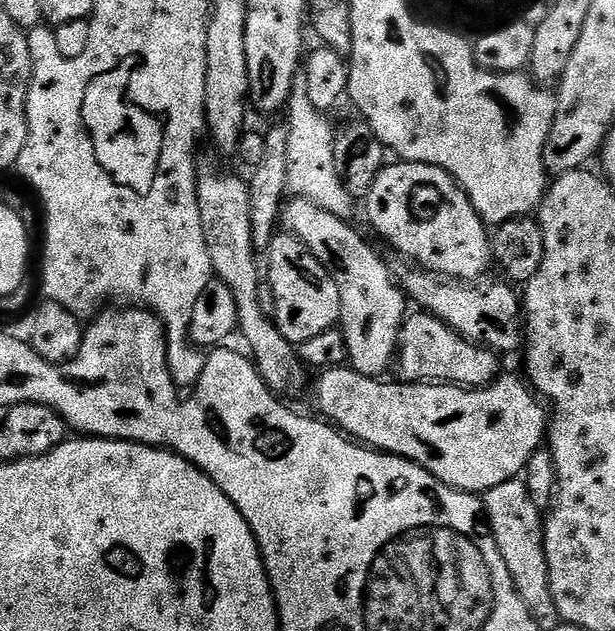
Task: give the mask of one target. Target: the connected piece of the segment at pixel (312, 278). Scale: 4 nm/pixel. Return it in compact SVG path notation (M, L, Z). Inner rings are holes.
M275 234L268 248L270 254L270 275L272 293L276 297L276 313L272 316L278 332L295 345L312 341L320 333L333 331L339 326L342 310L340 309L340 289L336 289L333 275L316 261L316 257L295 235Z

